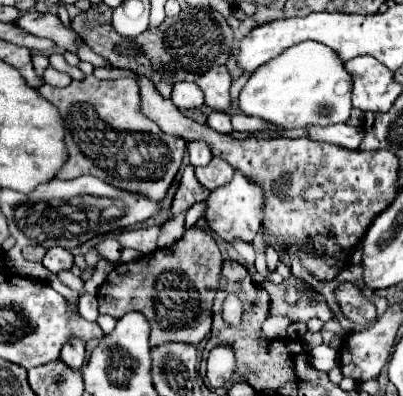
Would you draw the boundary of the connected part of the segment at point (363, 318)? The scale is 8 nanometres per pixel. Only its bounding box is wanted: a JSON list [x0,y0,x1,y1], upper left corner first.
[335,282,377,326]

